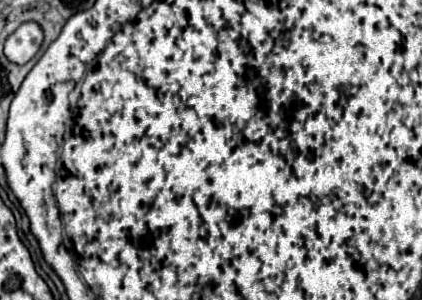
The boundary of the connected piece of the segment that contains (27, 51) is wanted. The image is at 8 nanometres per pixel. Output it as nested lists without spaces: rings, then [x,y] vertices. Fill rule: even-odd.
[[[35,21],[21,23],[5,41],[5,55],[9,61],[23,65],[33,59],[43,43],[43,29]]]

